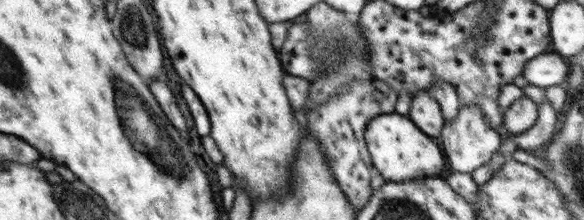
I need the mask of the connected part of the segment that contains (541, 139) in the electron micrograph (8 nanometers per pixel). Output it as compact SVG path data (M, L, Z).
M547 99L538 104L538 113L539 116L535 125L514 138L515 144L517 144L516 148L530 154L541 146L545 147L557 133L558 114Z

